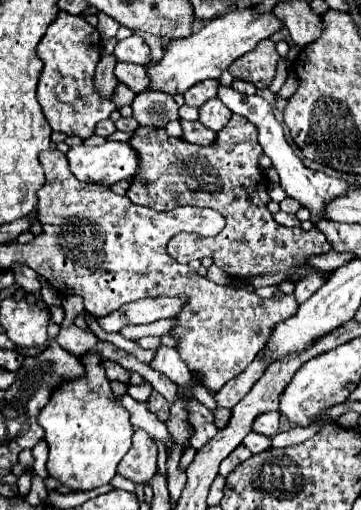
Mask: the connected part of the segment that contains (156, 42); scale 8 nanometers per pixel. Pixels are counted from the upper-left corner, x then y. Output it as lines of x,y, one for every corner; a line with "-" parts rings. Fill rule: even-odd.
136,31
135,34
139,35
146,41
151,49
151,63
155,63
156,61
160,61
163,55
163,45
160,38
151,35
149,33
142,33
140,31

